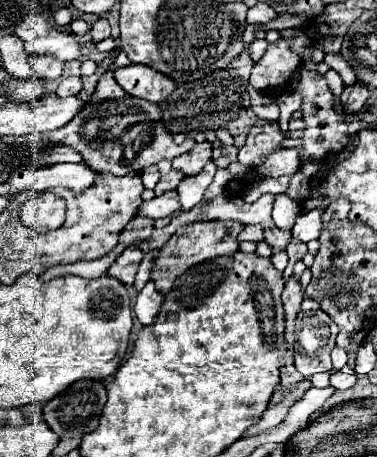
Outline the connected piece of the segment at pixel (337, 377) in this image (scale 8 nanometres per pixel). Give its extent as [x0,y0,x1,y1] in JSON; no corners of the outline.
[329,365,357,390]

